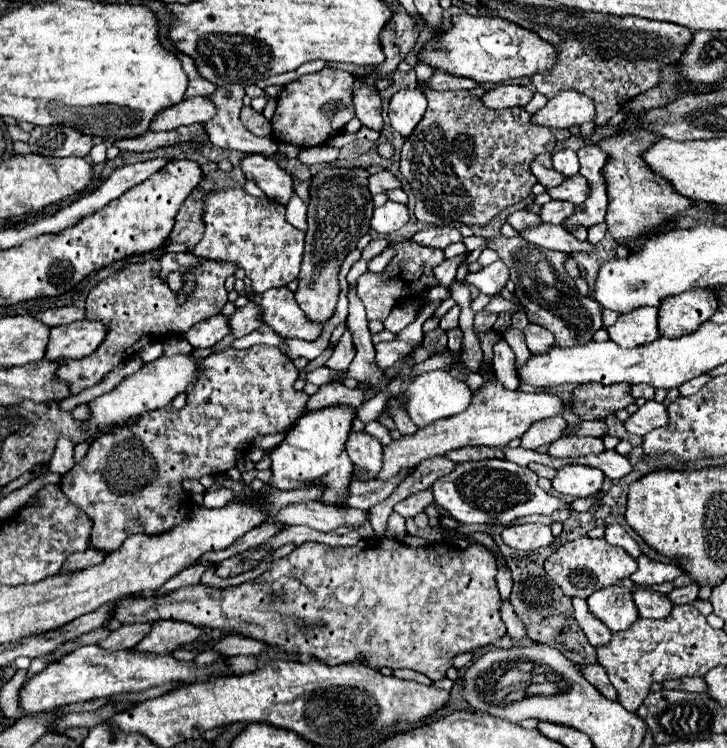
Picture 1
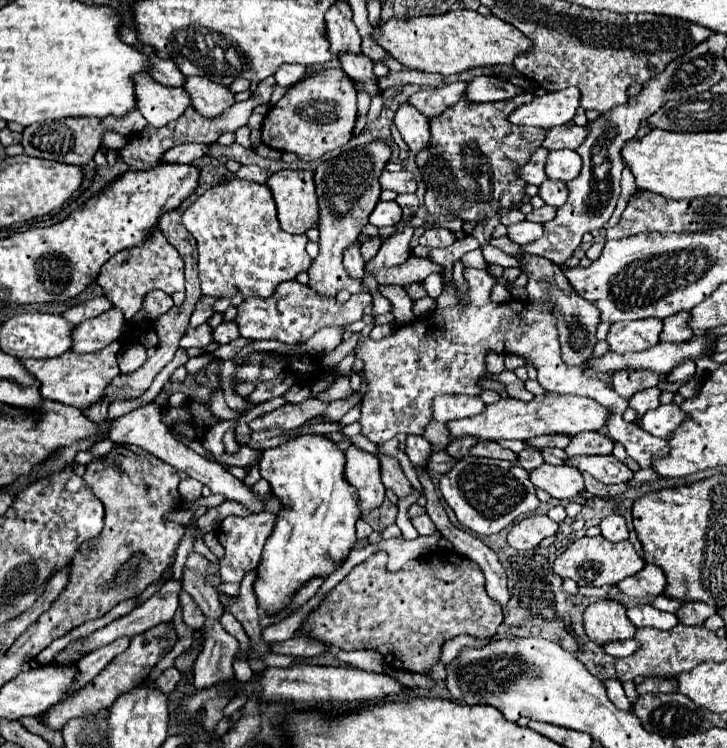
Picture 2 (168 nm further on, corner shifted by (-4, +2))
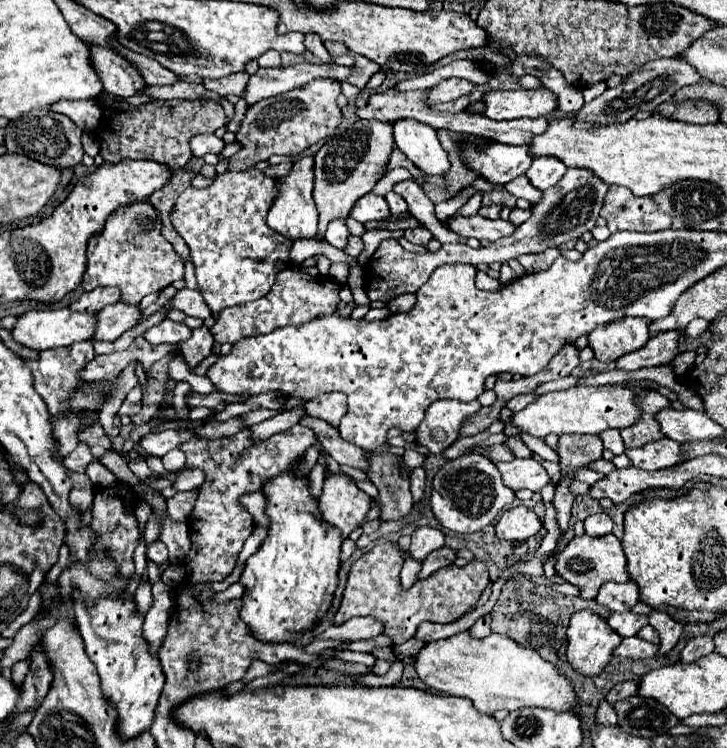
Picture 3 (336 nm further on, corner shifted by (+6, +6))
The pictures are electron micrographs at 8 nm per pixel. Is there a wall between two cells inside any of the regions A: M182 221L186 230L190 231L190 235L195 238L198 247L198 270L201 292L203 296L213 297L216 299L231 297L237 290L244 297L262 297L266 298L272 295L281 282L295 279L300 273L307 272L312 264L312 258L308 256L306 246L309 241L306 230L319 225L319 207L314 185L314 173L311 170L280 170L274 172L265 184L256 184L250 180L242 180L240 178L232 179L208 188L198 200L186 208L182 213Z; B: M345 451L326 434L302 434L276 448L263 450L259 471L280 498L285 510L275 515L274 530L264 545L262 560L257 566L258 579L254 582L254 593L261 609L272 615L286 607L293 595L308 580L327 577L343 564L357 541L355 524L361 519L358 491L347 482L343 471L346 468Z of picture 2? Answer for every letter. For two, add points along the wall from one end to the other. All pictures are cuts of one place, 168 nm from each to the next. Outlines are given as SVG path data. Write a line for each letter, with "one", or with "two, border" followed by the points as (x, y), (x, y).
A: two, border (266, 183), (265, 185), (271, 192), (276, 206), (279, 226), (288, 232), (303, 234)
B: one

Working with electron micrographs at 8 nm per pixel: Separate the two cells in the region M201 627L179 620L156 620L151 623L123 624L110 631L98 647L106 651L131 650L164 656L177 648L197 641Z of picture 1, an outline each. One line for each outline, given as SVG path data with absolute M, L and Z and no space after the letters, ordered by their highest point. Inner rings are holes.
M156 620L151 622L151 630L133 649L140 653L164 656L197 641L201 635L201 627L195 624L179 620Z
M151 623L123 624L117 630L110 631L108 637L97 645L106 651L131 650L149 630Z

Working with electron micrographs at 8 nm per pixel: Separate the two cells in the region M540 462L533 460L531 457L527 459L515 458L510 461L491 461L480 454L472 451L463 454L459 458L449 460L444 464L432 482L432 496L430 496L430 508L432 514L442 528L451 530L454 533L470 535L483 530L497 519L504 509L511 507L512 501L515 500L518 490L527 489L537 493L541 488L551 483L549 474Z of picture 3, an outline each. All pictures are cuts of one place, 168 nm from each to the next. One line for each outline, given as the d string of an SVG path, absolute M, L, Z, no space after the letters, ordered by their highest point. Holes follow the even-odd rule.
M472 451L444 464L432 482L430 508L442 528L454 533L470 535L483 530L497 519L504 509L511 507L516 493L504 486L493 461Z
M515 458L510 461L493 461L503 479L504 486L513 492L527 489L537 493L541 488L551 483L549 474L540 462L527 459Z

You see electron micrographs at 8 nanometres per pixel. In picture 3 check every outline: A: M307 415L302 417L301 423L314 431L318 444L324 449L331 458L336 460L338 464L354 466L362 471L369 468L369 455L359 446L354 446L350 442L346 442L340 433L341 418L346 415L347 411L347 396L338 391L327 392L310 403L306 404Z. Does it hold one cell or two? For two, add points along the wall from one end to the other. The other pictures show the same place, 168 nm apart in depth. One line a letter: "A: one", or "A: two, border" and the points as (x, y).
A: two, border (307, 415), (323, 419), (339, 429)

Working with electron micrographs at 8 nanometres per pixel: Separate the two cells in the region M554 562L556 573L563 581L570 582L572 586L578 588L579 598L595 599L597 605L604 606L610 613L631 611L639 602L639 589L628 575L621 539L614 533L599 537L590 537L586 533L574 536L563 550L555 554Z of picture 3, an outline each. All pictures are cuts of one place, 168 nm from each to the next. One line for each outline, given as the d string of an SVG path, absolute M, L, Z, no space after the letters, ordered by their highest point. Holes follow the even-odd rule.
M586 533L582 536L574 536L563 550L555 554L554 562L556 573L563 581L576 586L580 591L579 598L586 600L596 599L605 582L626 583L630 580L621 539L618 539L614 533L599 537L590 537Z
M632 580L626 583L605 582L595 602L607 608L610 613L628 612L639 602L639 589Z

